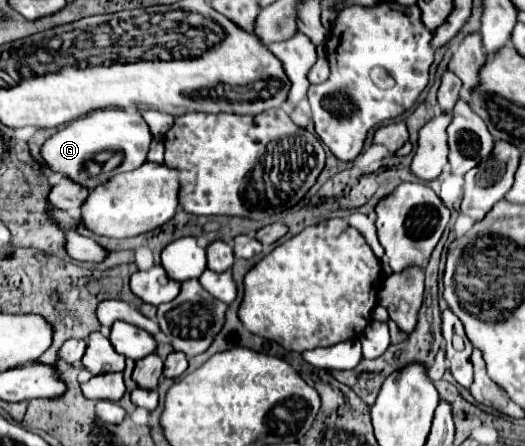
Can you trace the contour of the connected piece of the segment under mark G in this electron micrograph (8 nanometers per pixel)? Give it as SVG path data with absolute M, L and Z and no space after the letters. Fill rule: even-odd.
M99 109L99 111L93 111L93 113L85 115L85 117L79 117L79 119L71 121L67 127L59 129L51 139L45 141L45 145L41 147L41 155L43 155L43 161L55 173L67 175L75 183L93 189L93 187L101 185L103 179L109 179L115 173L131 171L131 169L137 169L139 165L143 165L143 161L147 161L151 139L153 139L151 129L145 123L141 111ZM103 151L119 151L119 153L123 153L123 161L113 171L105 171L105 173L99 171L95 177L91 177L87 165L89 165L91 157L95 157L95 155L99 155Z

